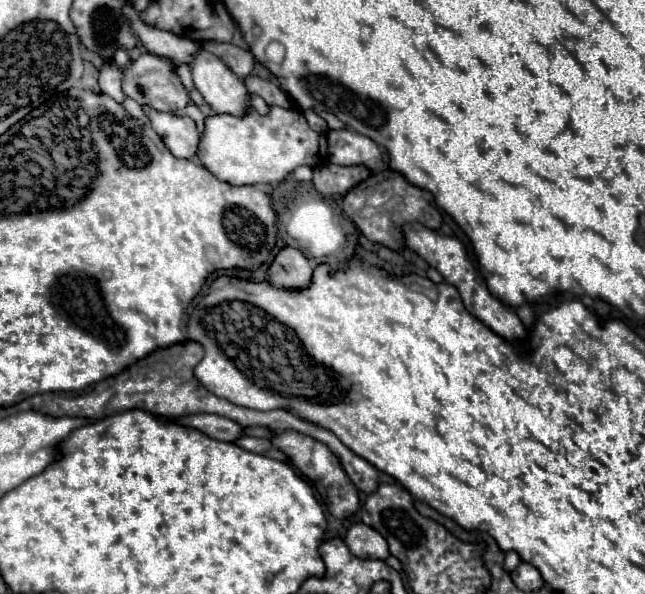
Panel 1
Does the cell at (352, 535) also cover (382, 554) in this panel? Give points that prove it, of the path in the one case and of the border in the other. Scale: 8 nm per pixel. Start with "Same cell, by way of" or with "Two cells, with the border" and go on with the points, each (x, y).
Same cell, by way of (363, 533)

